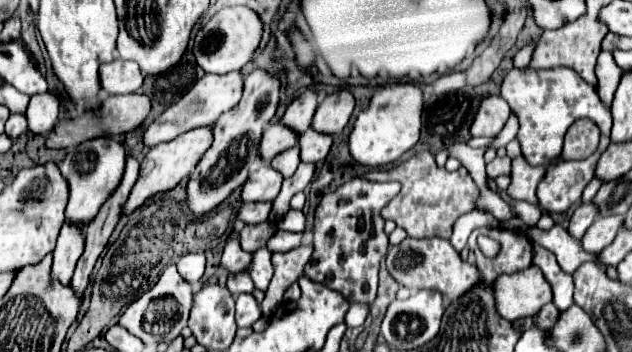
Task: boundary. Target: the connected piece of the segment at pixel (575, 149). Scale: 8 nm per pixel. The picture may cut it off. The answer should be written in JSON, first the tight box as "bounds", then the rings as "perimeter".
{"bounds":[561,119,600,160],"perimeter":[[[588,119],[576,121],[564,137],[561,158],[581,160],[590,157],[598,147],[598,137],[600,137],[600,131],[592,121]]]}

